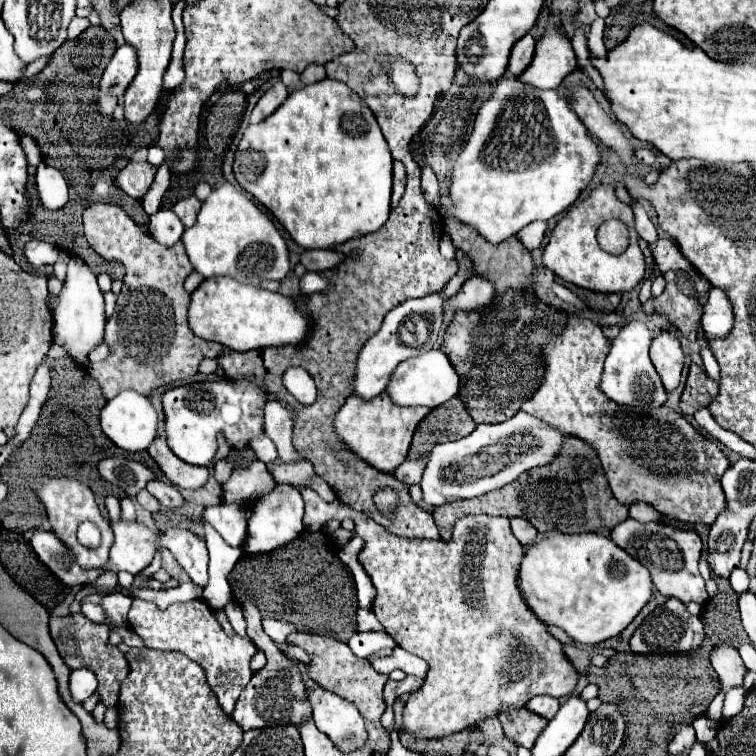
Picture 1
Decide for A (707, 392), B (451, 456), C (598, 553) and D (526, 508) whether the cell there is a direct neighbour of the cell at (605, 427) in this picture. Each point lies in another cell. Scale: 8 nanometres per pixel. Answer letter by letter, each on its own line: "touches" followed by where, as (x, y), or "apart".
A: touches (683, 414)
B: touches (544, 421)
C: apart
D: touches (601, 466)

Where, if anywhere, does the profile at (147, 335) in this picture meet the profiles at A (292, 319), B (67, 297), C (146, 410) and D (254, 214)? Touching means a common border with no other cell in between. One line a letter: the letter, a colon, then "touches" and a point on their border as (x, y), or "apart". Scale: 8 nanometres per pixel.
A: touches (191, 329)
B: touches (104, 329)
C: touches (129, 389)
D: touches (187, 254)

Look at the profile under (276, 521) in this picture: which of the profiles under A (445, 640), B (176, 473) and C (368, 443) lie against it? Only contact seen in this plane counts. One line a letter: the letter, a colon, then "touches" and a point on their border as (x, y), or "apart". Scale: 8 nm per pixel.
A: touches (304, 508)
B: apart
C: apart

